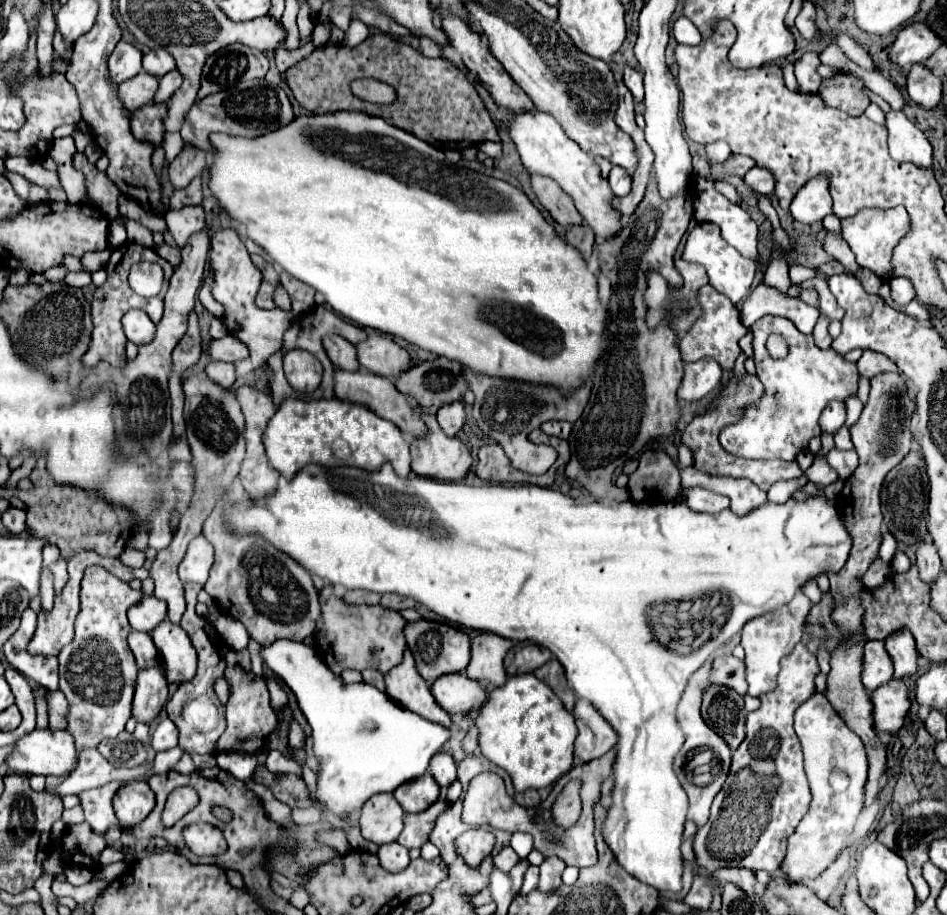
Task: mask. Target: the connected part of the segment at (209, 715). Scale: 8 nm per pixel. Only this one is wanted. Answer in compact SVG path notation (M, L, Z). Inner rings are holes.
M187 582L185 584L185 602L187 602L187 610L183 614L181 620L181 628L189 634L197 654L199 654L199 670L197 676L185 684L181 684L177 688L177 692L173 694L173 698L167 702L167 714L169 718L175 722L175 726L179 728L179 746L191 752L199 752L199 754L213 754L217 750L217 740L225 730L225 716L221 714L221 706L219 700L215 698L213 692L213 682L217 676L223 676L225 670L225 662L221 658L219 648L215 646L215 630L213 624L201 616L195 614L195 604L197 604L197 594L199 594L201 586Z

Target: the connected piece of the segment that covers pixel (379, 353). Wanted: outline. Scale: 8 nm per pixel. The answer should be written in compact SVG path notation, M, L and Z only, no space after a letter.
M371 334L367 340L357 344L357 358L359 364L371 374L379 374L385 378L407 372L411 366L407 350L403 350L383 334Z

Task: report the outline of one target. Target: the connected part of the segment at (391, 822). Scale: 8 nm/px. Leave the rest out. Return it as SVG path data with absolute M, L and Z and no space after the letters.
M375 794L363 806L359 826L365 840L377 846L395 842L403 830L405 812L393 794Z

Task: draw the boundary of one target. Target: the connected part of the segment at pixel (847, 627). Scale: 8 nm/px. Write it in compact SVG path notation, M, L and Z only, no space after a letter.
M881 372L871 378L869 400L857 424L849 430L853 446L859 454L859 466L845 482L843 492L837 496L837 506L853 538L853 548L851 548L849 560L845 562L843 570L839 570L839 574L829 574L831 594L835 594L835 608L831 612L831 618L839 626L843 636L847 636L847 640L859 630L863 630L865 610L861 606L861 594L865 586L859 580L867 572L871 562L877 558L877 552L881 546L883 514L881 514L879 492L881 492L881 484L887 472L895 468L909 454L909 448L911 448L909 424L911 424L913 412L915 412L915 402L909 398L905 376L895 374L895 372Z

